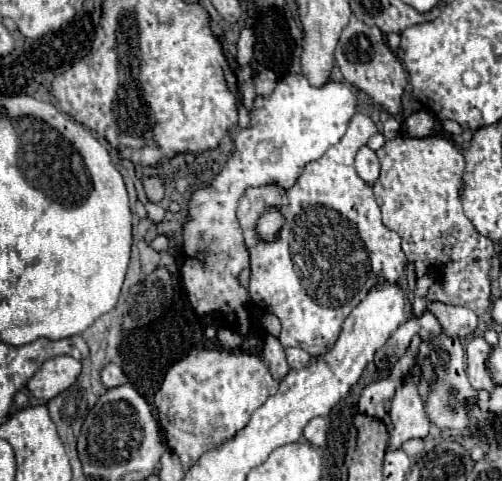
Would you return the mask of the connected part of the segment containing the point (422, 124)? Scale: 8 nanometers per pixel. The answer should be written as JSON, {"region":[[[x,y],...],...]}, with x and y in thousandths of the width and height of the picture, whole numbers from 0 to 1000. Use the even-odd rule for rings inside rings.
{"region":[[[831,231],[803,252],[803,277],[815,285],[851,285],[863,268],[863,243],[851,231]]]}

